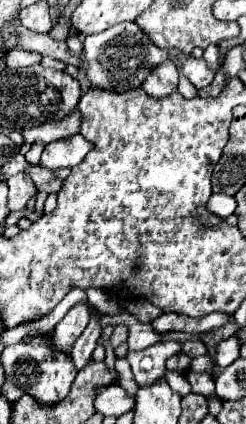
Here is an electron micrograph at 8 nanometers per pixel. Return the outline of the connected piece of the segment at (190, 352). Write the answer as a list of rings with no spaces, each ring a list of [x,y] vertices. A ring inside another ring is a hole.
[[[188,340],[181,343],[182,352],[186,353],[190,358],[204,355],[204,343],[202,341]]]

